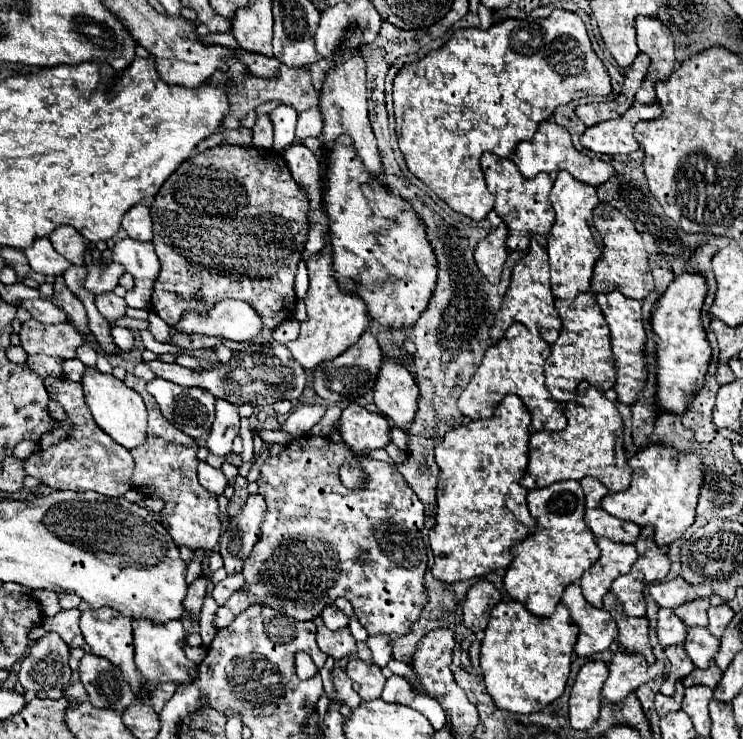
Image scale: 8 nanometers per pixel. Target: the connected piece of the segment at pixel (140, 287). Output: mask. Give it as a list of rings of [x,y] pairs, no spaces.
[[[124,238],[112,248],[112,260],[120,262],[136,282],[136,286],[124,296],[126,304],[130,308],[150,310],[154,282],[160,270],[160,262],[152,242],[136,242],[136,240]]]

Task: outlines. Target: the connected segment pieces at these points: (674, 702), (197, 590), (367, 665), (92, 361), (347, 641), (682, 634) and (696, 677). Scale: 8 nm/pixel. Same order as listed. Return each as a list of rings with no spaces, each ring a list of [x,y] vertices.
[[[678,680],[676,682],[676,692],[672,694],[672,696],[664,696],[664,694],[656,694],[656,712],[658,712],[658,716],[662,718],[662,716],[666,716],[668,712],[672,712],[672,710],[680,710],[680,704],[682,704],[682,700],[684,700],[684,686],[682,686],[682,682]]]
[[[200,576],[200,578],[196,578],[196,582],[188,588],[186,602],[182,602],[182,604],[186,606],[186,612],[188,612],[188,614],[194,614],[192,618],[196,618],[196,616],[200,614],[204,594],[206,594],[206,578],[204,578],[204,576]]]
[[[350,658],[348,666],[346,666],[346,674],[360,684],[360,698],[362,700],[376,700],[382,690],[384,690],[384,674],[380,672],[378,666],[374,666],[372,662],[364,662],[360,658]]]
[[[84,342],[84,344],[77,349],[76,354],[78,354],[78,360],[80,360],[84,366],[88,366],[88,368],[96,368],[98,352],[92,350],[92,344]]]
[[[320,626],[318,628],[318,646],[324,654],[332,656],[336,662],[356,652],[356,640],[348,628],[332,632],[326,626]]]
[[[660,608],[658,612],[658,640],[664,648],[684,644],[686,640],[686,626],[672,610]]]
[[[712,660],[706,670],[698,670],[696,668],[688,678],[684,678],[684,686],[690,688],[694,684],[706,684],[708,688],[716,688],[716,684],[720,682],[720,678],[722,678],[722,670],[718,670],[716,662]]]

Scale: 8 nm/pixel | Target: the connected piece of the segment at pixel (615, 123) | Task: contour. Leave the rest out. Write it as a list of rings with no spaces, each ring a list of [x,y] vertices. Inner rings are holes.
[[[658,102],[654,104],[634,104],[624,116],[616,120],[606,120],[602,124],[586,128],[580,136],[584,148],[596,154],[632,154],[640,148],[634,140],[634,126],[640,120],[654,120],[662,116]]]

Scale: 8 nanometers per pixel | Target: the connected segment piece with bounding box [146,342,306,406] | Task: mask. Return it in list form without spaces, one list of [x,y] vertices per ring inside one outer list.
[[[280,342],[256,344],[254,350],[236,352],[226,364],[218,362],[216,366],[198,368],[198,370],[182,368],[176,362],[166,364],[162,360],[146,362],[146,366],[158,378],[170,380],[170,382],[180,384],[180,386],[198,386],[198,388],[210,390],[210,394],[214,398],[222,398],[222,400],[226,400],[226,402],[230,402],[234,406],[242,406],[242,404],[266,406],[266,404],[278,402],[278,400],[298,400],[302,396],[304,382],[306,382],[304,368],[298,366],[298,362],[294,362],[290,350]]]

